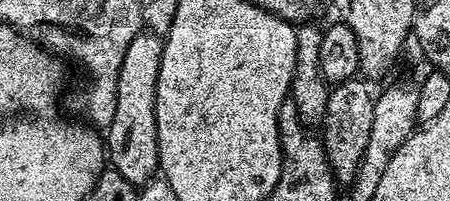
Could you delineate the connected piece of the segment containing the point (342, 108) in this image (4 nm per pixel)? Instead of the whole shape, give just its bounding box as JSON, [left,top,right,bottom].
[321,77,375,184]

